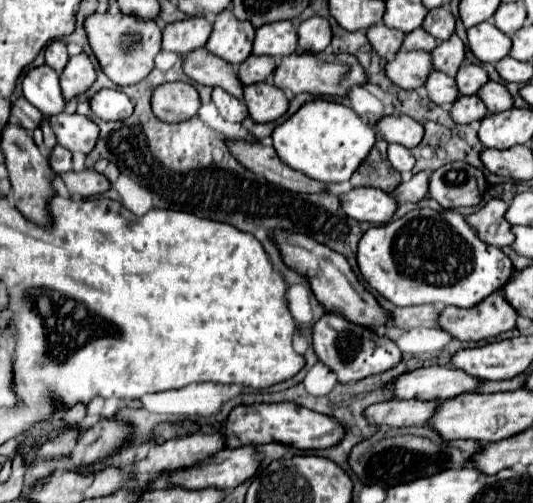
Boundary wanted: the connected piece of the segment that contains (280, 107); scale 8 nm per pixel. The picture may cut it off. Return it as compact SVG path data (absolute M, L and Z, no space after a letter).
M263 81L245 87L245 105L249 107L249 115L257 123L269 123L283 117L289 109L287 95L273 87L273 83Z

